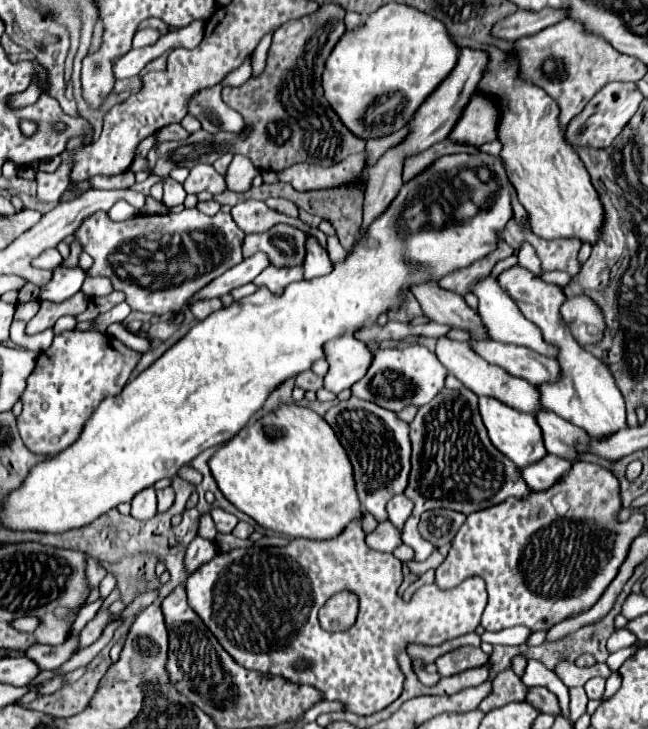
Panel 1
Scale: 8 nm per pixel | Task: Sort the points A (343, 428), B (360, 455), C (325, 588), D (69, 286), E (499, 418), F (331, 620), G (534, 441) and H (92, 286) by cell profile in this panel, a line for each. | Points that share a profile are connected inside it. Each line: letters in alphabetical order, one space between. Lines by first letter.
A B
C
D
E G
F
H

